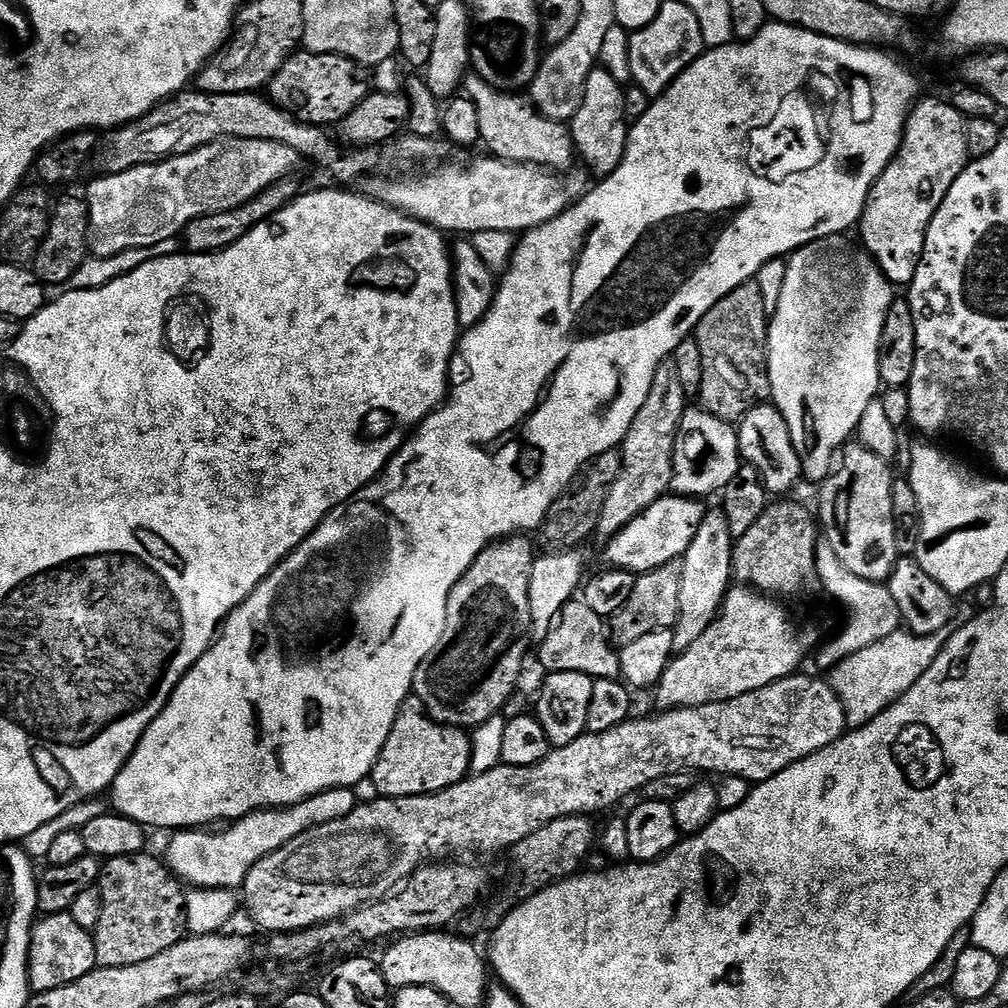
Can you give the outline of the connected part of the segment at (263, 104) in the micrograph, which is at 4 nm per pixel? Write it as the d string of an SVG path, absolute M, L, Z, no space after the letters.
M185 90L165 100L142 118L111 129L105 135L108 137L99 141L94 164L96 160L101 173L113 176L138 166L158 164L170 156L181 156L193 152L196 148L213 144L215 140L233 136L251 140L273 140L282 146L290 146L296 151L297 157L304 159L305 156L306 159L313 160L318 167L332 172L333 178L337 180L335 183L340 186L352 186L355 180L376 174L371 172L380 168L379 147L352 146L347 149L349 152L343 152L340 149L341 141L328 132L331 131L324 126L300 123L260 92L209 96L199 90Z

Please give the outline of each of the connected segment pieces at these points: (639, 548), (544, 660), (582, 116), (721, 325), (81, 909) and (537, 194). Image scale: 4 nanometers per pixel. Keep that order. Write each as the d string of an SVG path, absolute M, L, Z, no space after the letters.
M669 494L662 496L654 506L634 518L616 536L607 541L604 548L604 564L610 568L621 568L633 574L643 574L658 566L666 566L672 560L680 560L690 550L694 534L702 522L706 508L699 499L691 496Z
M573 598L561 610L548 636L539 641L540 664L545 673L577 672L586 674L593 680L614 680L620 676L620 653L608 641L604 633L605 617L594 614L590 606L586 606L583 598Z
M597 66L593 68L590 78L586 78L582 106L578 106L578 110L572 115L572 147L575 155L584 159L583 167L593 177L596 175L596 178L603 178L614 174L626 154L630 121L624 105L624 93L625 89L618 78L614 78L610 70Z
M749 282L726 294L698 322L694 333L698 350L702 350L702 390L698 400L714 418L739 422L751 408L769 399L772 391L768 377L769 320L758 286Z
M143 851L136 856L123 856L107 861L100 873L98 887L82 890L82 894L74 898L70 914L74 922L78 922L78 926L94 933L96 962L101 968L121 968L146 962L146 958L155 958L157 954L162 954L162 950L170 950L170 946L185 939L188 927L185 885L177 880L161 857L159 860L156 856L148 855L147 851Z
M491 154L485 157L485 160L468 164L465 168L436 168L425 176L404 180L401 184L383 184L373 179L370 192L380 203L405 212L407 216L413 216L415 220L421 220L423 224L429 224L445 234L471 234L482 230L506 230L513 234L523 234L561 216L590 188L589 177L583 171L572 170L564 175L535 164L511 164L509 160L498 160Z

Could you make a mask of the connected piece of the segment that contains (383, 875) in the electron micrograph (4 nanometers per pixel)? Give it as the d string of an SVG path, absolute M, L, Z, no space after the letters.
M793 674L787 676L770 686L762 686L762 690L754 690L750 694L742 694L738 698L730 698L729 700L714 702L713 704L703 704L697 708L671 708L661 711L659 713L661 716L652 716L649 720L629 718L624 723L614 726L606 732L585 734L579 736L574 742L570 742L570 746L552 748L546 759L534 766L515 768L509 764L501 764L499 768L469 775L467 778L459 780L454 786L450 786L441 792L430 792L427 796L381 798L379 800L371 800L368 804L357 803L355 810L350 814L346 814L346 818L338 818L334 822L328 822L322 826L306 830L306 834L298 834L298 838L286 842L286 846L282 846L274 854L259 860L250 870L248 877L244 879L242 885L243 907L245 909L248 907L248 912L252 915L253 922L258 927L265 928L268 934L299 932L301 928L315 928L318 924L327 924L330 920L339 920L341 916L347 916L349 912L354 912L366 904L374 904L386 896L393 895L419 868L423 868L429 862L443 861L445 858L451 857L448 856L451 852L500 852L503 848L504 851L510 850L515 844L522 842L522 838L534 834L534 830L554 822L554 818L583 816L585 814L593 814L592 812L600 812L603 808L612 808L619 800L624 800L627 796L634 795L635 792L637 795L647 784L654 782L654 778L662 778L663 776L678 774L679 772L691 772L693 774L717 772L717 777L720 778L740 776L749 782L759 782L774 778L774 774L786 770L794 762L805 760L810 754L814 754L818 750L822 750L826 746L833 744L836 740L839 740L841 736L845 735L846 729L849 727L842 702L838 698L838 694L834 694L831 683L827 679L817 678L815 675L812 675L813 677L800 675Z

